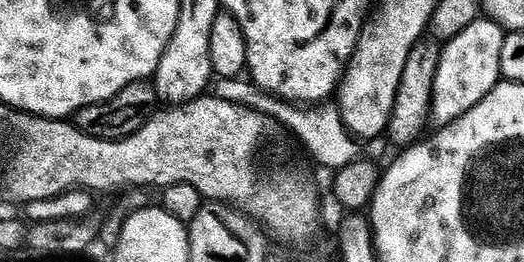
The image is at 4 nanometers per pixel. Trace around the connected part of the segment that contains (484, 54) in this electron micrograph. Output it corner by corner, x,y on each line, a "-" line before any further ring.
479,17
470,27
446,42
442,48
431,99
429,121
434,128
443,127
441,117
437,117
437,101
441,101
441,113
445,113
445,117
449,117
449,113
457,113
459,118
462,117
461,109
457,109
457,105
449,105
449,101
453,101
453,97
449,97
449,89
453,89
453,85
469,85
469,89
461,89
461,93
469,93
469,101
477,97
481,102
497,84
500,84
502,76
499,67
499,45
503,45
505,35
506,30
500,24
487,17

